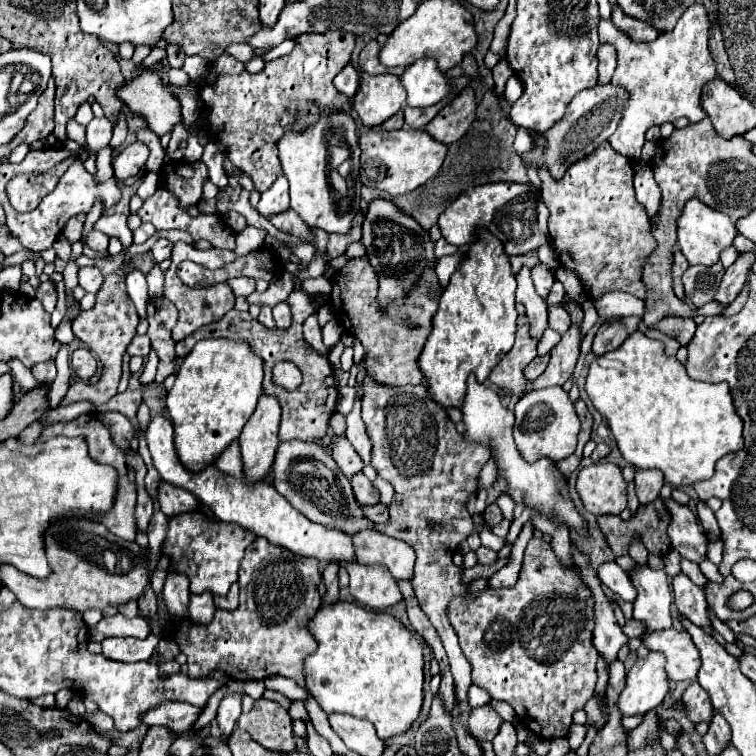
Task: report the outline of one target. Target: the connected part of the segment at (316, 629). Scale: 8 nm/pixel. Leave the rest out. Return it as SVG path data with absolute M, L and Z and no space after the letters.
M337 602L333 606L321 606L309 630L319 642L319 648L307 658L307 688L325 712L369 720L381 740L405 734L417 722L423 706L423 646L397 618L351 602Z

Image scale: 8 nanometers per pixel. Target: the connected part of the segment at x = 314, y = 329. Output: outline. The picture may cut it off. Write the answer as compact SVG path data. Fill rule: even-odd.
M311 314L305 322L303 322L303 336L305 336L305 340L311 344L311 346L315 346L318 352L321 354L329 354L329 350L321 340L321 326L319 326L319 322L317 322L317 314Z

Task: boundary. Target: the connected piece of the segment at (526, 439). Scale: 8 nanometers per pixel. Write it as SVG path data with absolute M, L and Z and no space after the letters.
M551 386L543 390L531 390L531 394L525 394L515 404L515 426L513 426L513 438L517 444L517 450L527 458L529 462L535 462L543 456L551 460L563 460L573 454L577 444L581 422L575 412L575 406L569 398L569 394L561 386Z

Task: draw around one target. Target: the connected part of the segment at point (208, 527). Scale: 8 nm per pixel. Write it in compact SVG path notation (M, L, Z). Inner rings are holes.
M181 514L181 516L173 516L169 520L169 530L167 530L167 538L161 546L161 554L169 556L169 570L167 572L175 570L175 572L185 574L189 578L191 594L211 592L211 594L227 596L231 584L237 582L237 570L243 560L245 548L253 540L255 540L255 536L247 534L247 530L243 530L241 526L219 522L219 520L213 520L211 516L205 516L205 514ZM181 532L189 534L189 538L191 538L191 542L185 548L181 548L177 544L177 536ZM191 562L195 562L195 566L197 566L195 572L189 570Z

